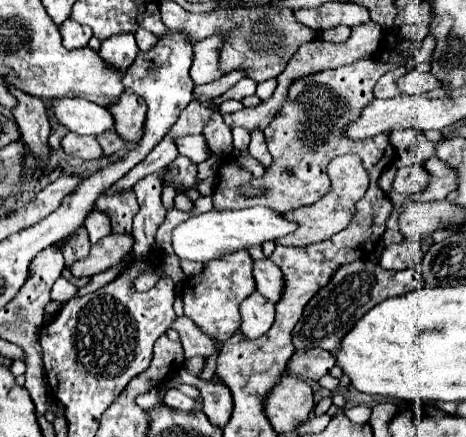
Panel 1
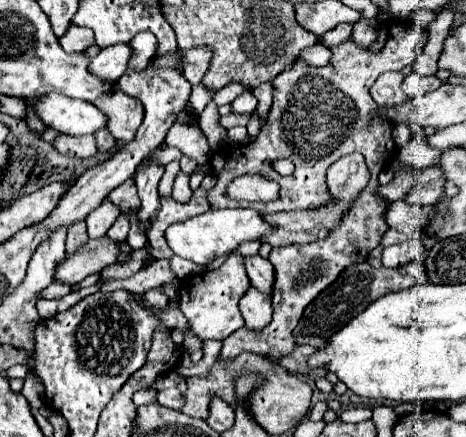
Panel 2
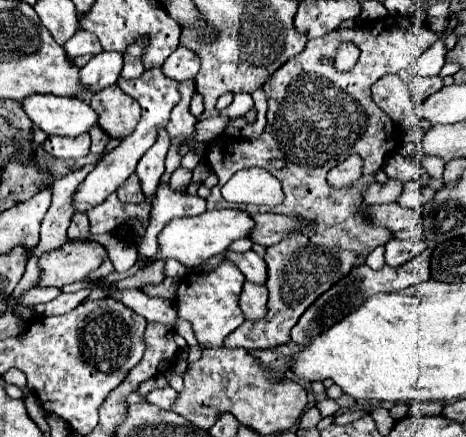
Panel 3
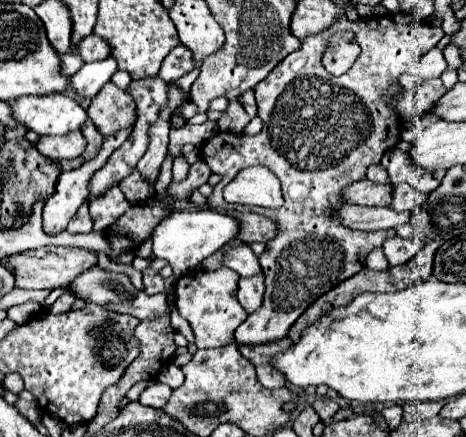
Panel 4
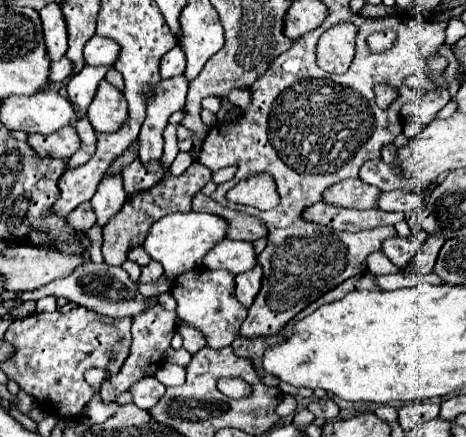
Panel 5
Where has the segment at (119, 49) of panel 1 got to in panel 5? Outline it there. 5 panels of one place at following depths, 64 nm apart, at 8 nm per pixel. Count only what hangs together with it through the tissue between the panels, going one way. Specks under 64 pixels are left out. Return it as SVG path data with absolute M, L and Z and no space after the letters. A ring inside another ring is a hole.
M84 66L78 74L74 74L68 82L68 98L80 108L80 118L86 116L86 108L92 102L100 82L106 78L110 66Z

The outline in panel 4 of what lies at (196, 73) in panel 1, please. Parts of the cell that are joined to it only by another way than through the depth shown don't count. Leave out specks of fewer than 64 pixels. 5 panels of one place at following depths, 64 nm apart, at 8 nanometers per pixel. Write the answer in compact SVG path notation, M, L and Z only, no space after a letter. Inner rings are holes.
M178 44L162 62L162 68L158 76L168 82L176 82L180 76L188 74L194 68L194 56L192 50L186 48L184 44Z

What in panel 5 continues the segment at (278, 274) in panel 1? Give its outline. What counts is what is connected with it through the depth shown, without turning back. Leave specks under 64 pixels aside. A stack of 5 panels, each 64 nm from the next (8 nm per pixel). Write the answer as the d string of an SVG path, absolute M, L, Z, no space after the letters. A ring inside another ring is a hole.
M222 240L216 244L216 248L212 248L212 252L208 252L204 264L208 268L224 268L232 274L242 274L250 272L256 266L256 254L248 242Z

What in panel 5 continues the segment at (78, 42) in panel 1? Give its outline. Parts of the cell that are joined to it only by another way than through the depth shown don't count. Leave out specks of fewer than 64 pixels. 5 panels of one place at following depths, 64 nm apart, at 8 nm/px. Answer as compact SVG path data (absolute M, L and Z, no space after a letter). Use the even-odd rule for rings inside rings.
M92 36L84 46L84 60L86 64L92 66L100 66L100 64L114 66L116 56L118 56L118 44L102 36Z

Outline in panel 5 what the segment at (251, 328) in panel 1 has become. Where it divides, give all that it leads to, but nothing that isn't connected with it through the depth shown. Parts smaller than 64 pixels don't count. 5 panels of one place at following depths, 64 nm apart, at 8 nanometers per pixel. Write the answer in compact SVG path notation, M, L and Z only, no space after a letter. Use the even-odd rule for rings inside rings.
M256 266L252 272L244 272L236 276L236 298L250 308L262 286L262 268Z

